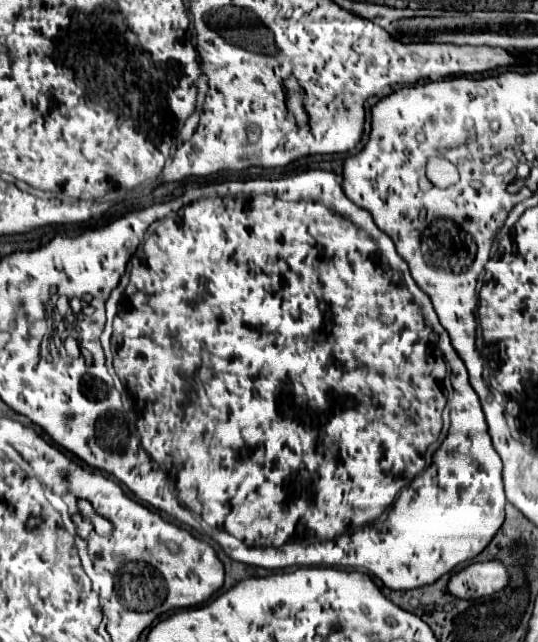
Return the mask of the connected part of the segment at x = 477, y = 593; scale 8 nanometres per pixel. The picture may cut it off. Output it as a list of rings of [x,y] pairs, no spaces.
[[[499,559],[475,563],[459,573],[455,573],[449,581],[449,593],[459,599],[477,599],[497,591],[503,591],[511,583],[511,573],[507,565]]]

